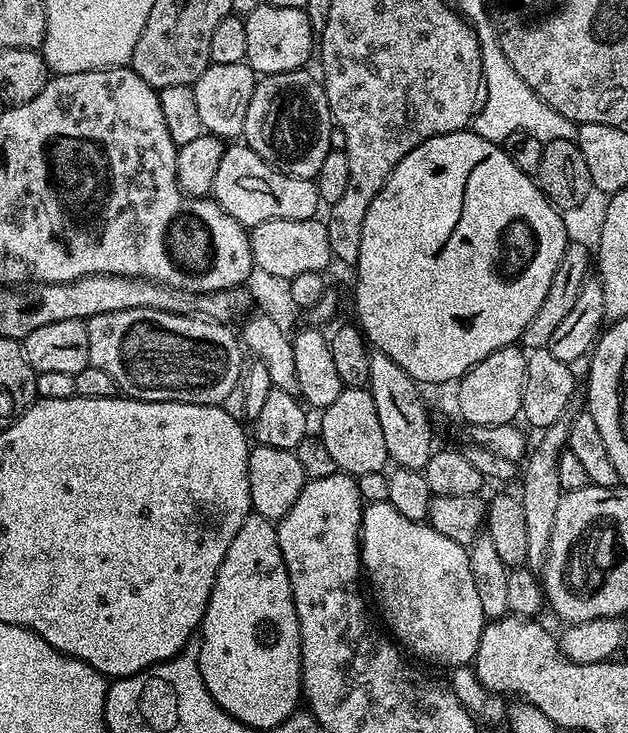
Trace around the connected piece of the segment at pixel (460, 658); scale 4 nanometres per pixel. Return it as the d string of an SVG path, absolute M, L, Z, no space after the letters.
M388 503L368 504L367 507L365 507L364 517L360 523L360 562L363 575L366 577L367 583L368 580L372 583L372 592L376 595L376 600L380 603L381 610L384 611L384 620L388 623L389 630L393 632L391 635L395 637L413 657L416 655L417 658L415 657L415 659L417 661L429 660L432 664L441 664L446 670L471 665L473 661L475 661L478 642L482 638L482 630L486 623L486 617L478 599L478 590L474 587L474 574L470 574L470 558L468 557L468 548L465 547L465 545L459 544L458 542L450 542L450 538L438 534L438 530L434 530L431 524L427 522L411 520L410 518L404 517L403 514L398 514L398 510L394 510L394 506L390 506Z

